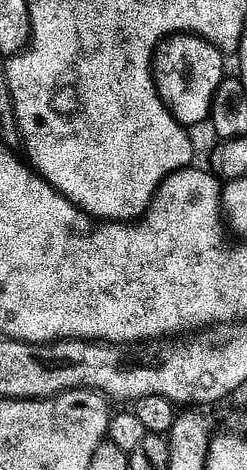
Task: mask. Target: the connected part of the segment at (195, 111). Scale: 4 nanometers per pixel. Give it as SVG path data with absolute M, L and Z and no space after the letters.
M178 33L157 44L151 62L157 94L160 102L173 112L182 127L194 129L208 117L213 107L213 97L225 75L224 58L226 56L214 44L199 35Z

